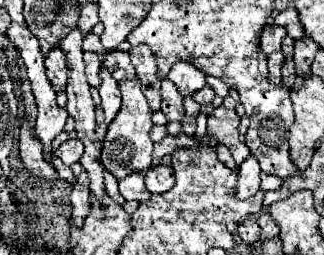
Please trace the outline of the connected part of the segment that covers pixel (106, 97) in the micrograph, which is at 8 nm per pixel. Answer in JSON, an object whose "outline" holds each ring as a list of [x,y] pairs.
{"outline":[[[101,68],[99,74],[101,85],[99,86],[99,94],[101,94],[101,108],[105,112],[105,122],[99,126],[99,134],[103,138],[105,128],[109,126],[109,122],[117,116],[119,106],[121,106],[121,96],[119,96],[119,84],[111,78],[111,74],[107,72],[107,68]]]}

